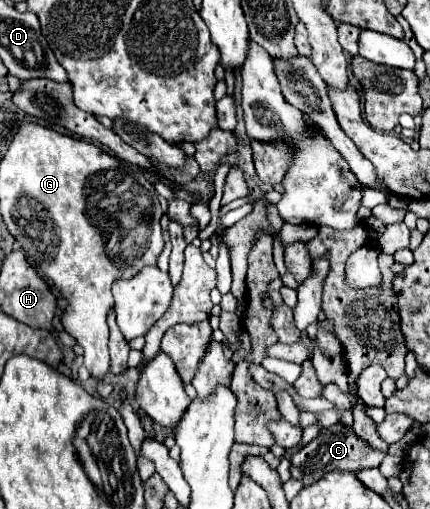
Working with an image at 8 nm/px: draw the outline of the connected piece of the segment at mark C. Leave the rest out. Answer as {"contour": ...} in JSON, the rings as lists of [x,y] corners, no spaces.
{"contour":[[[335,423],[331,427],[323,427],[319,437],[315,437],[299,453],[291,457],[291,463],[293,463],[291,475],[293,479],[301,479],[305,485],[311,485],[329,471],[359,471],[365,467],[379,467],[385,455],[387,453],[377,451],[375,447],[369,447],[369,443],[361,443],[361,439],[353,435],[353,429],[345,427],[343,423]]]}

